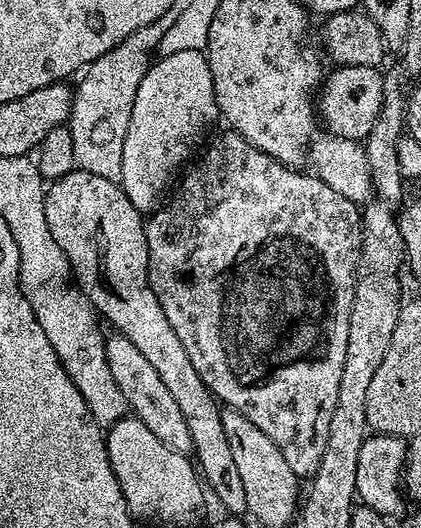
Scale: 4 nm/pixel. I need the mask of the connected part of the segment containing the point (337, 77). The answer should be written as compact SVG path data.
M342 66L326 77L319 92L319 116L327 130L338 138L364 141L370 137L385 108L387 84L374 66Z

